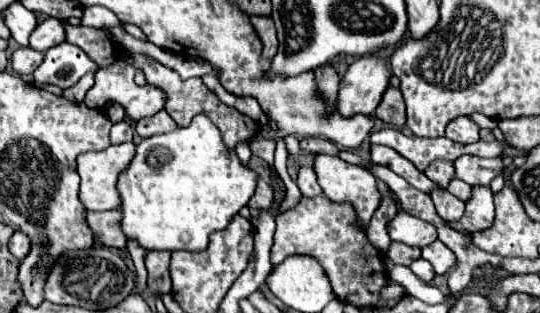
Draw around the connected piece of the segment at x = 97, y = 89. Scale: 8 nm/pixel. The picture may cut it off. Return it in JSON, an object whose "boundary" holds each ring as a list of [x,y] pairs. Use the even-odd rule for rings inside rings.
{"boundary":[[[119,59],[115,61],[115,65],[107,67],[107,69],[99,69],[97,75],[95,75],[95,83],[90,88],[84,98],[84,103],[91,108],[101,109],[105,103],[111,101],[119,101],[119,105],[125,107],[125,113],[129,119],[133,121],[139,121],[143,117],[151,117],[155,115],[157,111],[161,111],[165,107],[165,101],[167,101],[167,95],[163,89],[155,87],[155,85],[143,85],[143,87],[137,87],[133,77],[135,77],[135,67],[131,67],[127,61]],[[100,100],[100,106],[92,106],[92,104],[98,104]]]}

